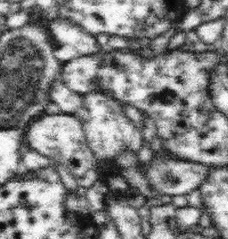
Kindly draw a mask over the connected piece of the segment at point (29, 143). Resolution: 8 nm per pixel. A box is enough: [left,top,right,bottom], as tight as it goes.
[26,114,99,189]

